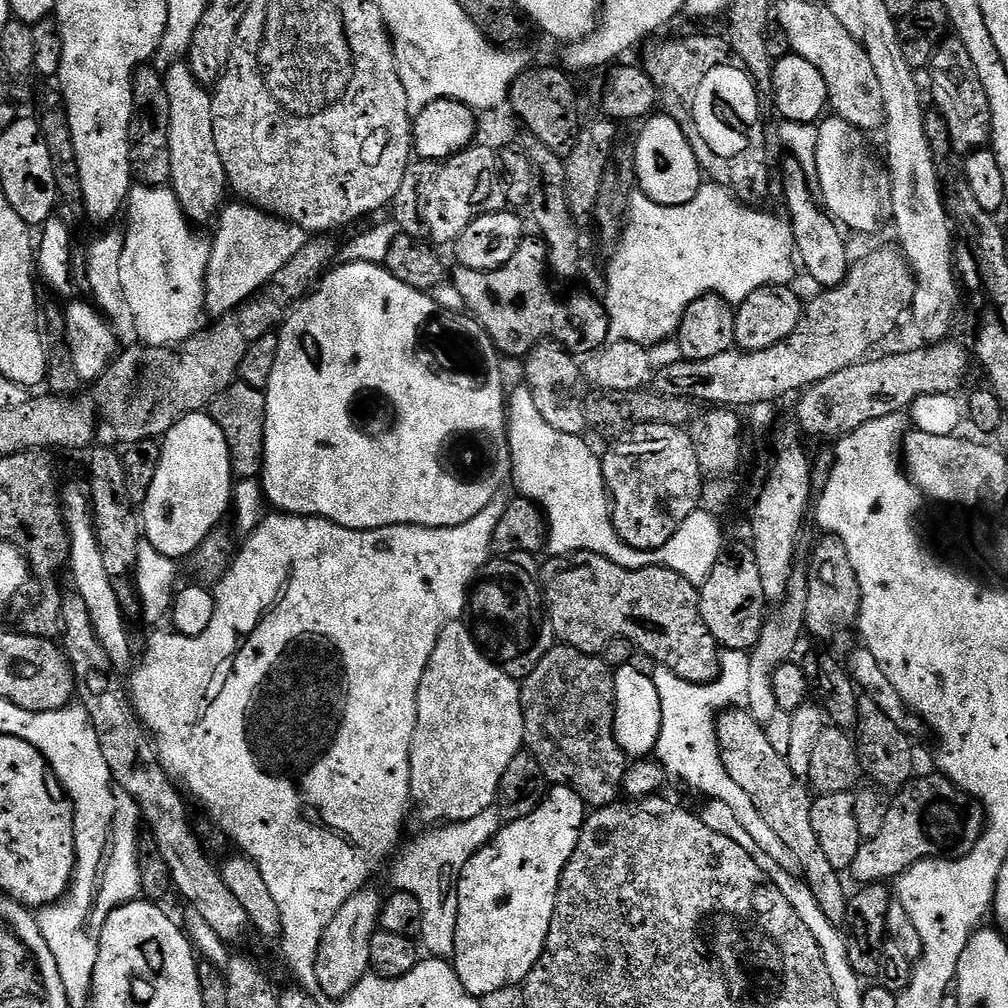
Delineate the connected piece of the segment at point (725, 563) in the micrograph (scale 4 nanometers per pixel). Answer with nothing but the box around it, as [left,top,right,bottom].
[699,543,766,652]

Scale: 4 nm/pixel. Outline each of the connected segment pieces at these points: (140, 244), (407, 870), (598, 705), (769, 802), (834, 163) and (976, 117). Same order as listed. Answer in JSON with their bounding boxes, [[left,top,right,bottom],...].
[[118,184,212,348],[392,807,502,959],[520,643,630,810],[716,706,849,925],[814,114,892,232],[930,38,990,158]]

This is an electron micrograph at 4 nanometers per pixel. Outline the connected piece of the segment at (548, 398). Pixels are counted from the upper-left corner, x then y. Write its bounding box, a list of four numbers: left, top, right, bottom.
[525,339,589,436]

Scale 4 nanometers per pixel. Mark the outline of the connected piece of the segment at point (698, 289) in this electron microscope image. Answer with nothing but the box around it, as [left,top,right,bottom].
[604,183,795,369]

